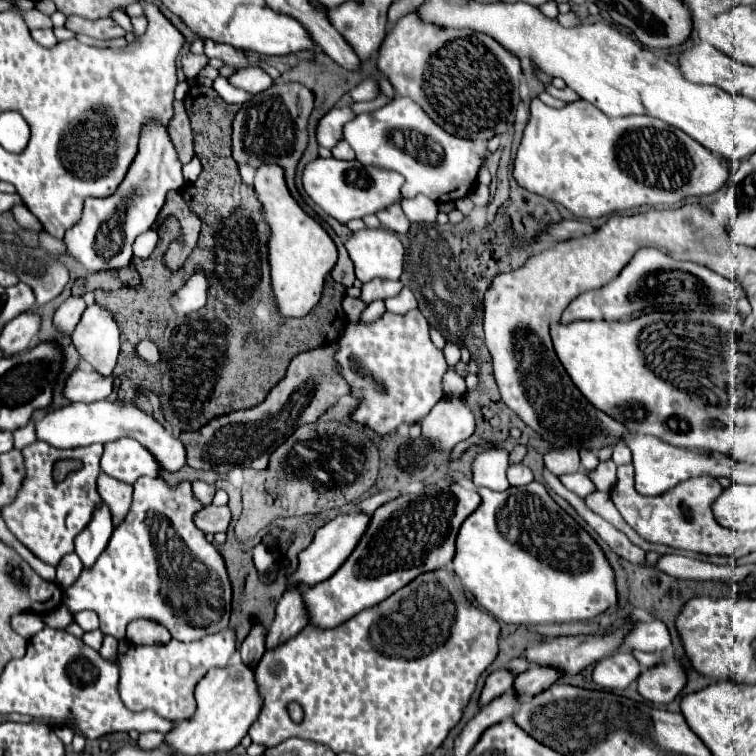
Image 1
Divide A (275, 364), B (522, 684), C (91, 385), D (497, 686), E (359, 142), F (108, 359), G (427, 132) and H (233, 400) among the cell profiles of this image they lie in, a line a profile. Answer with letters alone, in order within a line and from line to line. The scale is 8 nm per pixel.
A H
B
C
D
E G
F

